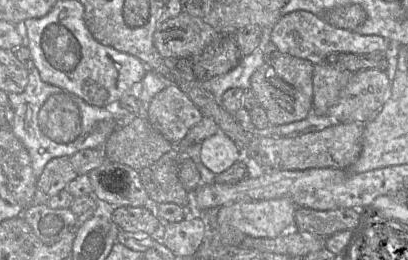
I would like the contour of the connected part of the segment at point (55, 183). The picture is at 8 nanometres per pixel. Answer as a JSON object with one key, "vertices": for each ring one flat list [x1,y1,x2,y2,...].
{"vertices":[[70,157,50,160,38,178,31,205,47,204,48,200,78,176,71,164]]}

